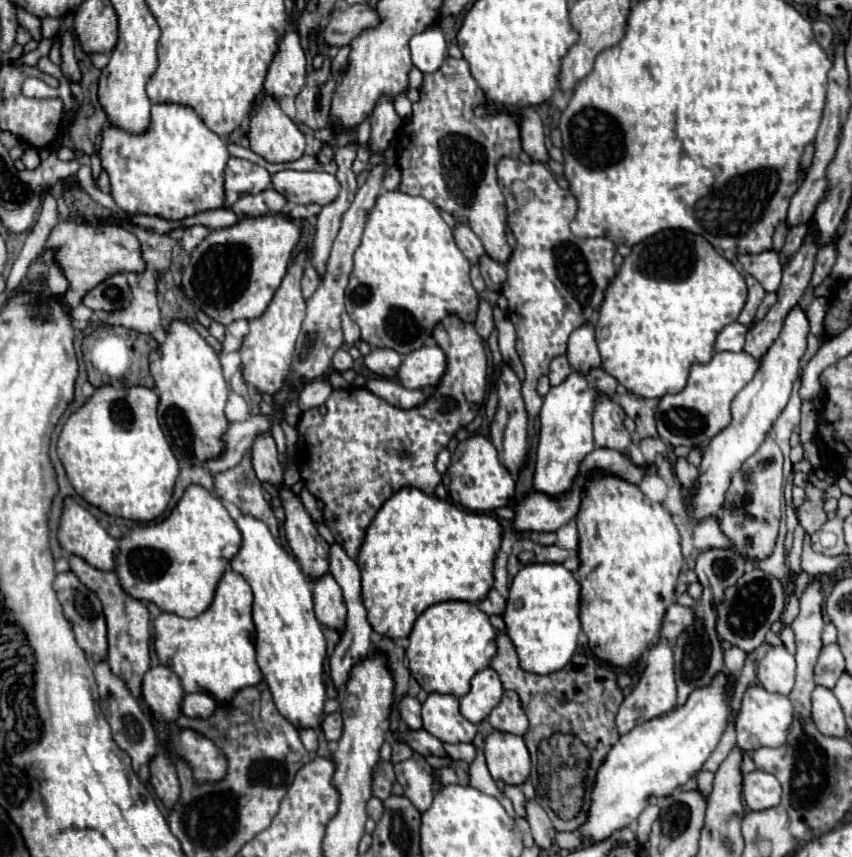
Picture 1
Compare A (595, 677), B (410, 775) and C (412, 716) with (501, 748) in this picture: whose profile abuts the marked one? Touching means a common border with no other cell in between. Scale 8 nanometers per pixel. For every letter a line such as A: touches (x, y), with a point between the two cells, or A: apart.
A: touches (526, 747)
B: apart
C: apart

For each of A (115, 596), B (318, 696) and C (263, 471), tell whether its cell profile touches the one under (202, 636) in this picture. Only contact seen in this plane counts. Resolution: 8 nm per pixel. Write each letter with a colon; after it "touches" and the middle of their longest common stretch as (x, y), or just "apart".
A: touches (151, 631)
B: touches (252, 619)
C: apart

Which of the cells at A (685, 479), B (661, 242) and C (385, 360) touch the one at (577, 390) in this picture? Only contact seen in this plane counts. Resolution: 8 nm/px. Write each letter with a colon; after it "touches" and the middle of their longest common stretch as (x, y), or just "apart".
A: apart
B: touches (610, 374)
C: apart

